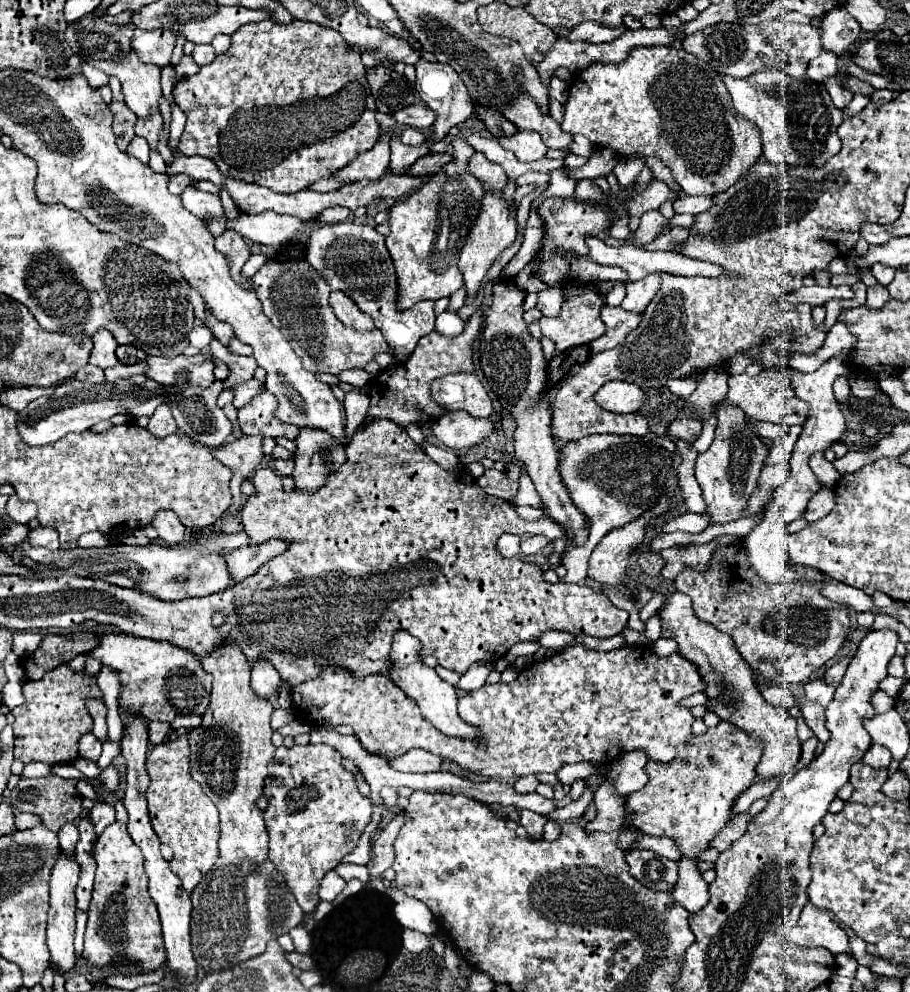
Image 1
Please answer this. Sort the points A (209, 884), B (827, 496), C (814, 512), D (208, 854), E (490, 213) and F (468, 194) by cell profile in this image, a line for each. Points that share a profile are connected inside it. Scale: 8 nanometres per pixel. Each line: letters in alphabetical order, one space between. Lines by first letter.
A
B C
D
E
F

